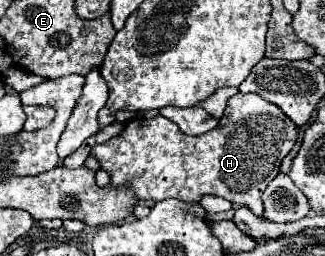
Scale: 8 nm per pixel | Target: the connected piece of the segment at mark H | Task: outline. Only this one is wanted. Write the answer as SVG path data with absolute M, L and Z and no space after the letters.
M235 94L233 98L229 98L219 126L207 134L187 136L177 128L177 124L161 114L155 118L133 118L115 138L93 146L91 156L97 158L101 170L111 176L111 188L129 188L133 190L137 200L159 202L165 198L179 198L185 202L199 202L199 196L215 194L231 200L233 204L239 202L247 206L255 216L263 216L261 195L273 174L279 172L279 164L293 148L295 140L297 126L275 104L263 100L257 94Z

